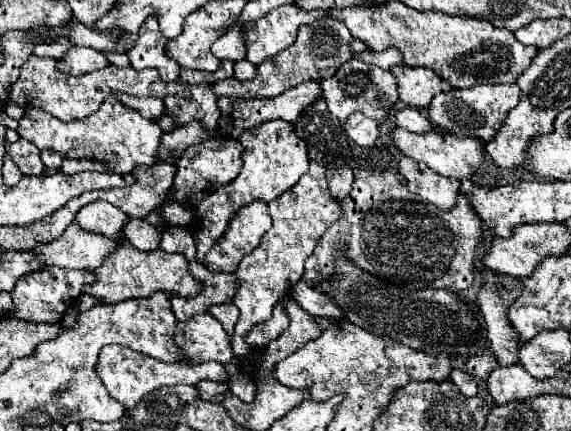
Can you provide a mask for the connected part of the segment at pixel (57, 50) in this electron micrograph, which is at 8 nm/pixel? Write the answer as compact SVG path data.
M59 39L57 43L41 43L41 45L37 45L33 49L33 53L39 55L39 57L55 57L55 59L61 59L73 47L75 47L73 43L69 43L65 39Z

